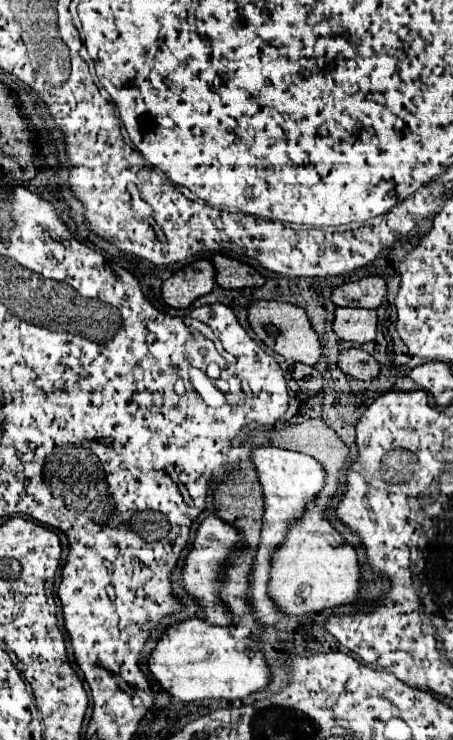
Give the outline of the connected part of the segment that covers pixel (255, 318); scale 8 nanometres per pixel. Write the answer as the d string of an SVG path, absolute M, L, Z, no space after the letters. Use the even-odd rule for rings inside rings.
M255 300L249 304L247 318L249 318L251 330L259 336L259 340L265 346L269 346L271 350L275 350L277 354L281 354L283 358L301 362L301 364L309 364L309 366L313 366L321 358L321 342L319 342L317 334L313 332L311 322L303 308L285 304L285 302L275 302L275 300L271 300L271 302Z

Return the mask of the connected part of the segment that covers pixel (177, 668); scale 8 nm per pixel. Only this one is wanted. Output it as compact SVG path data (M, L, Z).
M187 618L161 634L147 658L147 666L159 686L175 700L235 700L263 690L269 682L269 670L259 646L249 636L233 636L231 626L211 626L199 618Z

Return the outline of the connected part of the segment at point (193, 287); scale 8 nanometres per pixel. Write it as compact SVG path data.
M193 260L161 286L161 298L171 308L187 308L215 286L215 268L209 260Z

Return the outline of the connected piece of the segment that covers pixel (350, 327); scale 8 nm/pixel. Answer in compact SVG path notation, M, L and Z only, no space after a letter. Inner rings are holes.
M337 308L333 318L333 332L353 344L365 344L375 340L377 314L375 310L359 310L359 308Z

